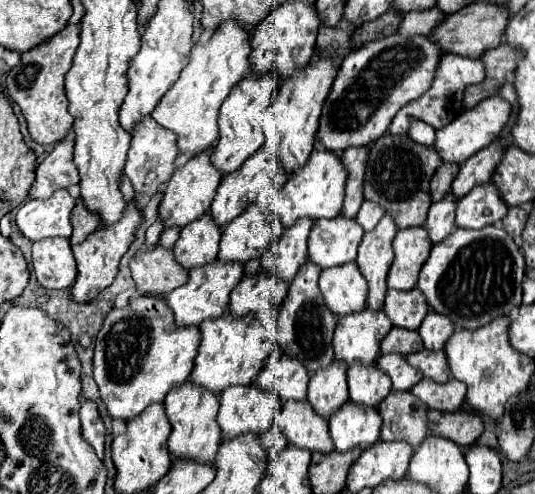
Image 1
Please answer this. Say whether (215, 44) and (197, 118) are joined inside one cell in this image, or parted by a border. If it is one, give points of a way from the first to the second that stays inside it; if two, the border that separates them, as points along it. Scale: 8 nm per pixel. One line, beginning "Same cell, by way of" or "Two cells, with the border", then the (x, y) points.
Same cell, by way of (203, 57)

